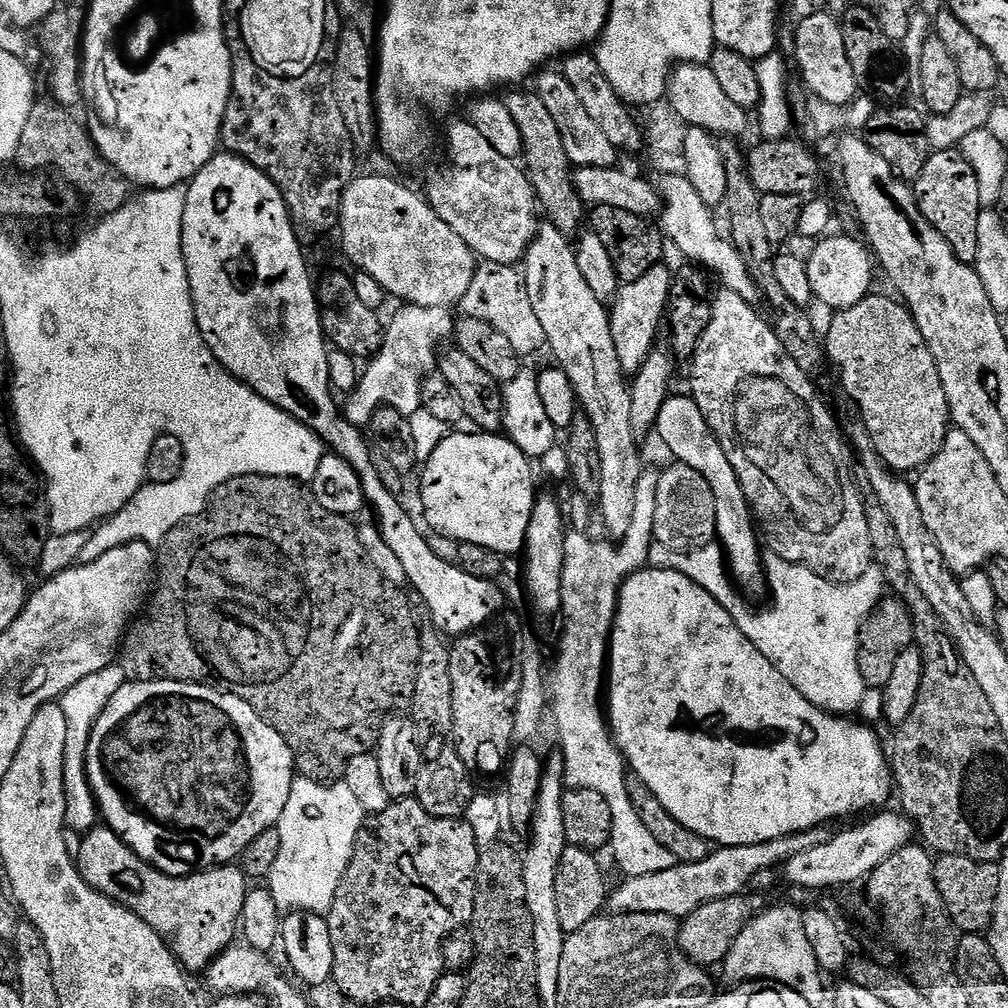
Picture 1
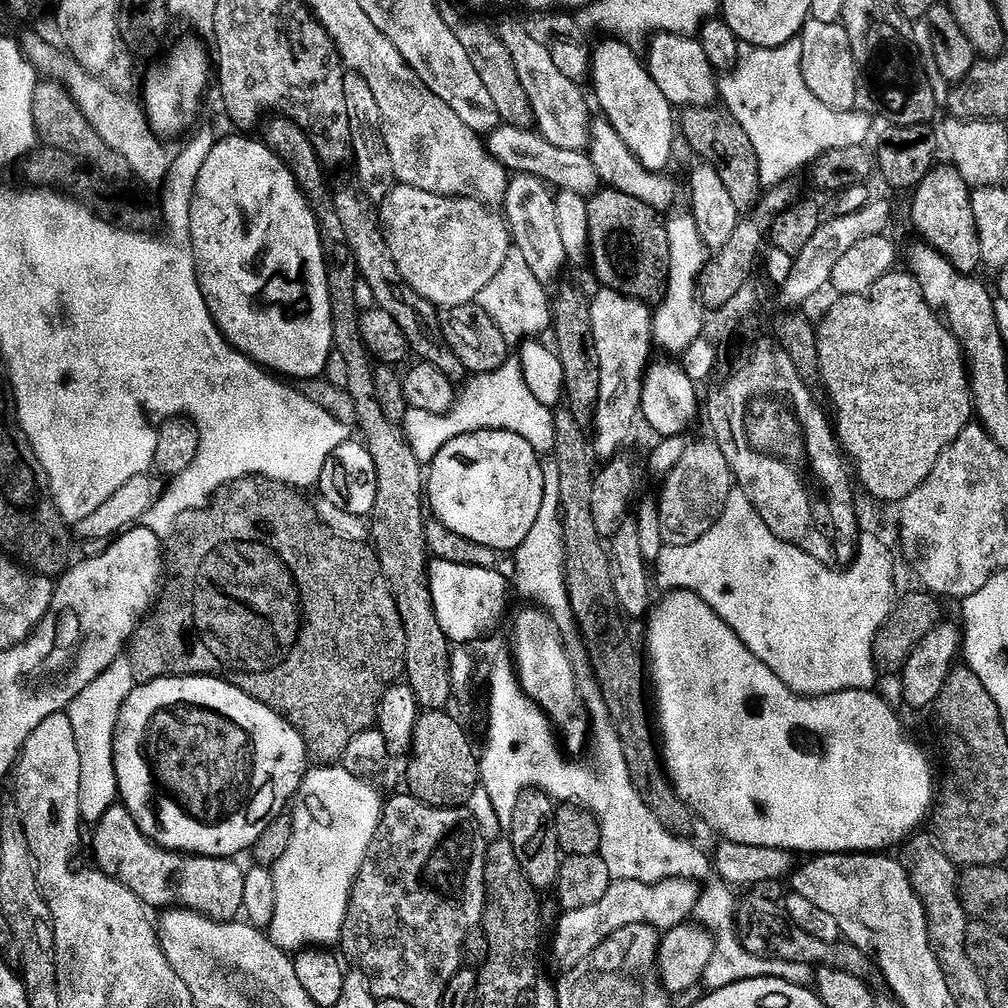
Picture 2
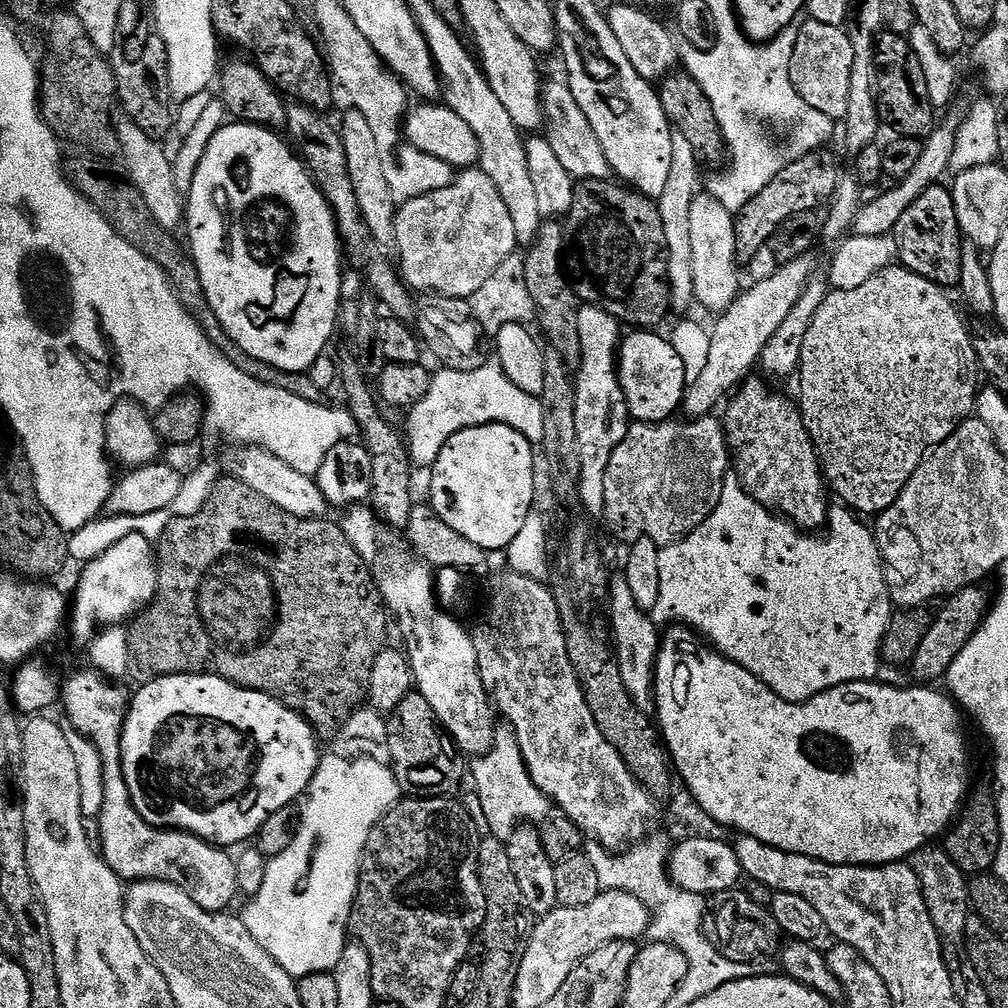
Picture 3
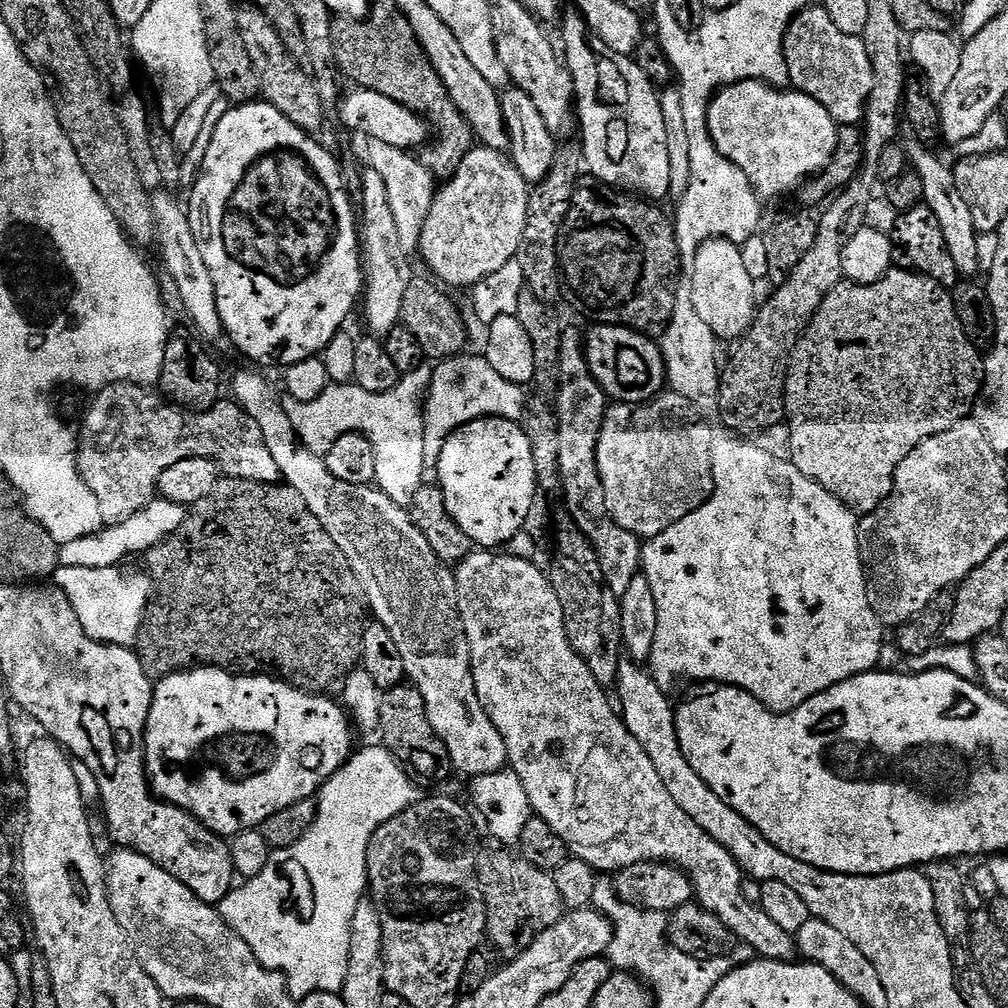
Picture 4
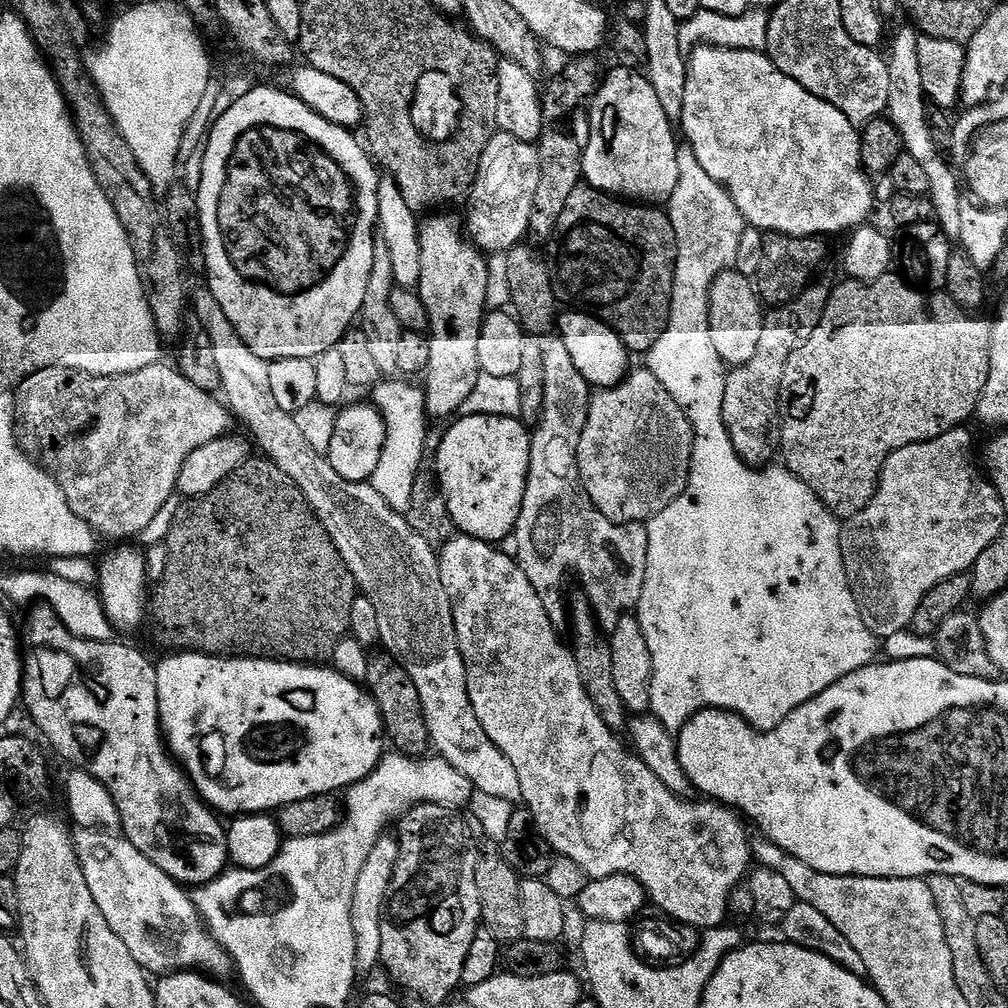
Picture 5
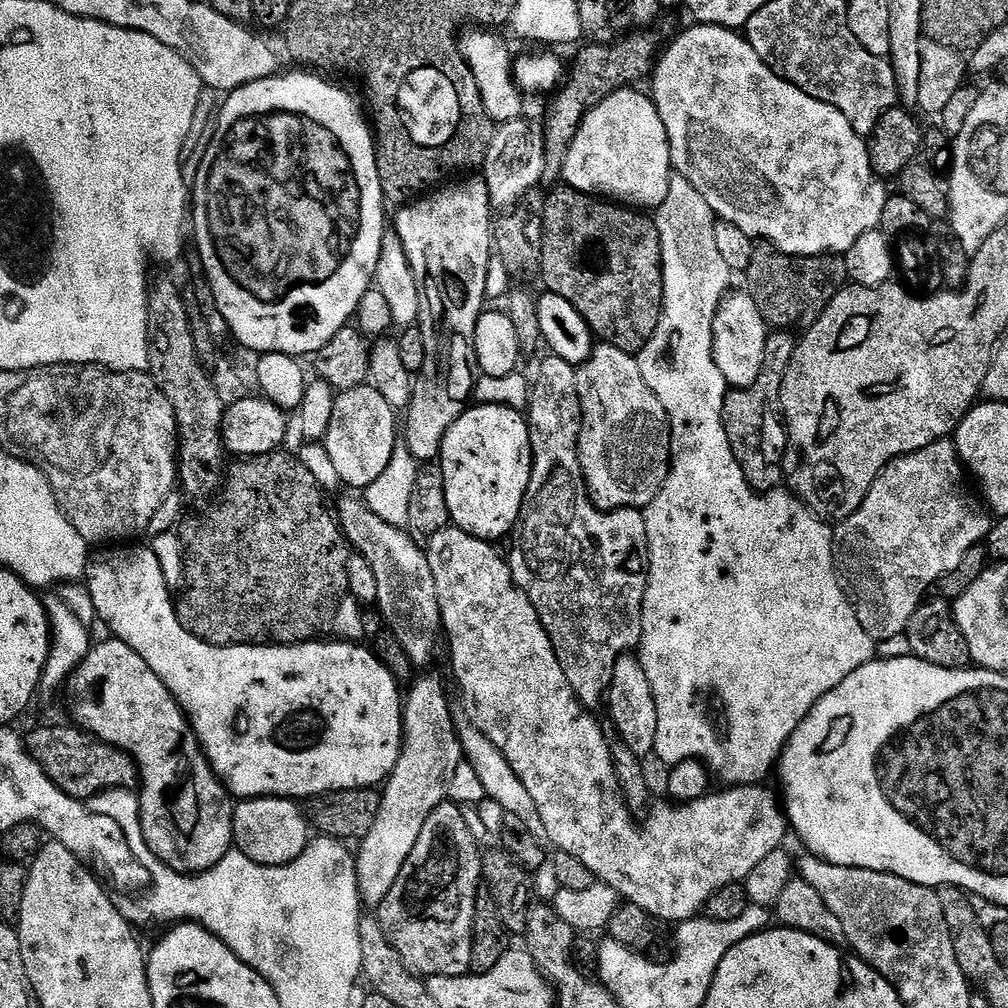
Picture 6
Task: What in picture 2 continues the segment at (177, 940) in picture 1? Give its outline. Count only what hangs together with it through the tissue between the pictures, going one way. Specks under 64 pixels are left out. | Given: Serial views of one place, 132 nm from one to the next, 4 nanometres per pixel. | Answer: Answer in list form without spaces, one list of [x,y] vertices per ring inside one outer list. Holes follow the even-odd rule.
[[[123,806],[106,810],[104,817],[94,825],[93,832],[96,832],[92,836],[95,867],[134,893],[149,909],[168,910],[175,905],[172,904],[175,900],[188,900],[189,909],[210,920],[232,922],[237,919],[241,911],[245,869],[239,868],[235,859],[167,852],[136,829],[132,816]]]

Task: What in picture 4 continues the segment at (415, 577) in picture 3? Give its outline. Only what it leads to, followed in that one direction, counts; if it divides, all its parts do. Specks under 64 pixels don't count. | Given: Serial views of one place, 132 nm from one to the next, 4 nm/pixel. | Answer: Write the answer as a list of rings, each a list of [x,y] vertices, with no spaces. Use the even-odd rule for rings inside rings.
[[[238,373],[232,380],[232,392],[235,402],[240,404],[250,418],[254,418],[254,422],[258,422],[266,450],[270,450],[271,457],[278,464],[283,483],[302,494],[302,499],[306,501],[306,506],[310,506],[314,518],[322,522],[326,534],[334,538],[338,550],[348,560],[353,574],[360,580],[371,615],[372,612],[376,615],[373,616],[375,623],[390,630],[390,638],[394,638],[394,646],[398,646],[398,654],[402,656],[405,677],[422,694],[430,726],[434,726],[438,738],[442,738],[452,759],[453,769],[457,773],[460,771],[465,778],[501,771],[508,764],[506,742],[502,742],[502,734],[498,734],[494,722],[490,722],[476,693],[470,650],[456,605],[456,581],[453,573],[437,560],[434,550],[430,550],[430,542],[422,538],[401,505],[394,503],[382,490],[367,484],[341,482],[334,478],[334,474],[330,474],[324,457],[315,456],[300,443],[281,397],[272,393],[271,386],[258,373]]]

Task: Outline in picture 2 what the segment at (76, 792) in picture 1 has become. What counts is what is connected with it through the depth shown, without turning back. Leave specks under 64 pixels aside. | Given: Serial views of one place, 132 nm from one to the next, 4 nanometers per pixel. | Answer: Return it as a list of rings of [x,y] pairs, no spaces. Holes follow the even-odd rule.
[[[127,659],[115,660],[110,667],[98,674],[78,698],[68,705],[66,711],[70,726],[74,732],[74,742],[78,752],[80,767],[80,789],[78,806],[80,819],[85,825],[94,826],[118,800],[116,775],[112,762],[112,735],[116,731],[116,719],[120,716],[120,707],[126,702],[134,687],[132,671]]]

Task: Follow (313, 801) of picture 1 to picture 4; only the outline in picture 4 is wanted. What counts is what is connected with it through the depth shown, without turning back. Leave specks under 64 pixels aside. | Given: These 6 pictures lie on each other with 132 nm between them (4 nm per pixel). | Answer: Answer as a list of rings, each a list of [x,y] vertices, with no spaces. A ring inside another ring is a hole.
[[[383,746],[377,748],[364,748],[353,751],[352,755],[345,761],[338,771],[324,783],[324,787],[318,793],[316,800],[316,820],[310,826],[310,830],[298,842],[294,842],[294,846],[289,848],[275,849],[269,855],[266,866],[262,870],[262,874],[258,874],[254,878],[244,880],[240,885],[233,887],[232,891],[226,894],[226,898],[221,900],[218,905],[220,917],[228,923],[229,928],[233,932],[238,933],[246,942],[246,946],[250,946],[250,950],[257,956],[258,962],[270,971],[283,973],[287,981],[288,992],[292,997],[301,998],[315,992],[334,992],[343,993],[344,983],[346,982],[346,966],[350,958],[350,922],[354,918],[354,910],[358,906],[360,900],[365,899],[366,889],[368,887],[368,867],[366,866],[366,854],[370,846],[370,838],[376,833],[379,824],[384,824],[390,818],[394,818],[402,810],[406,810],[411,804],[416,803],[418,793],[416,793],[417,785],[414,783],[413,777],[400,767],[400,763],[394,759],[391,752]]]

